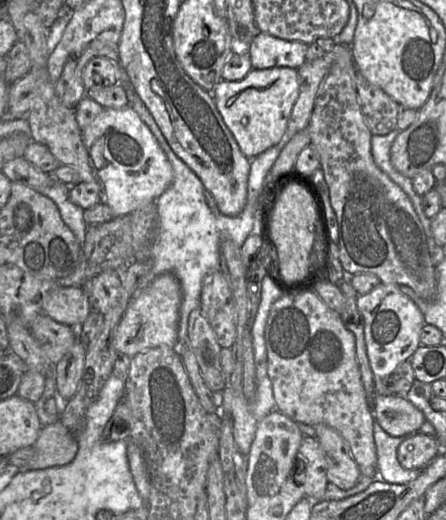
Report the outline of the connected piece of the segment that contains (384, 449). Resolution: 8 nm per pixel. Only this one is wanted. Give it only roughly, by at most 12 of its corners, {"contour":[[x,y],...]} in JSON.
{"contour":[[373,422],[378,477],[392,484],[414,481],[422,469],[397,459],[409,436],[393,437]]}

